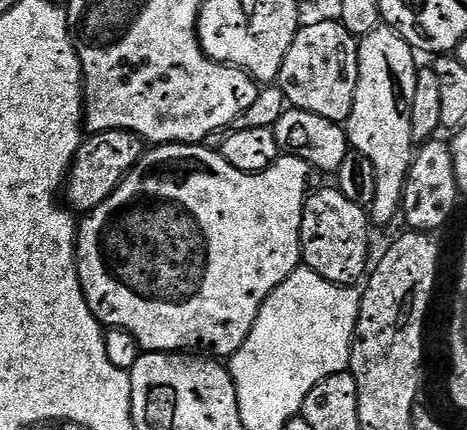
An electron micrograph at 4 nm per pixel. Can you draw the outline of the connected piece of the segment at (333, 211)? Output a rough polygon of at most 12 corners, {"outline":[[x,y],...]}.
{"outline":[[337,189],[307,198],[302,263],[357,284],[372,263],[367,208]]}

